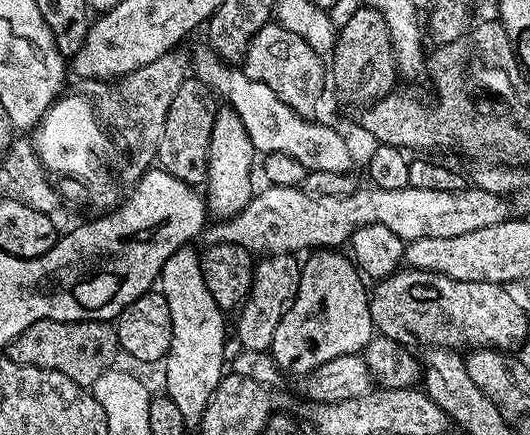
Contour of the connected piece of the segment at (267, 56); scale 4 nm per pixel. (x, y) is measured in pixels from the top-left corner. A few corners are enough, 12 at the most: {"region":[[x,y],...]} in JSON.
{"region":[[268,23],[243,70],[312,118],[327,65],[295,31]]}

